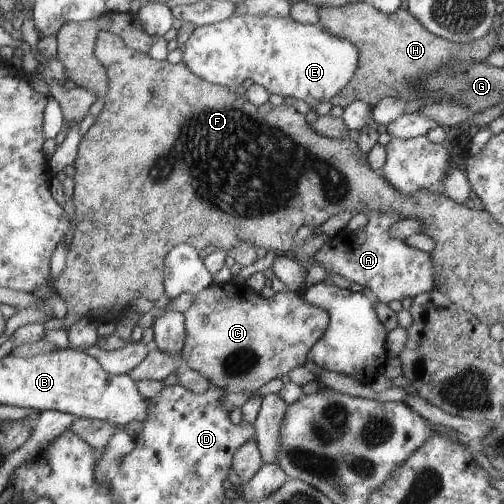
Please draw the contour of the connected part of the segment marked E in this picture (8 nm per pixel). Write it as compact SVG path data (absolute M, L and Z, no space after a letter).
M267 14L231 15L213 24L195 27L179 49L182 54L180 61L205 82L234 89L249 78L266 88L269 94L303 100L309 108L319 102L327 102L337 94L352 78L359 64L359 49L352 41L338 37L318 24L299 24L288 16L272 17Z

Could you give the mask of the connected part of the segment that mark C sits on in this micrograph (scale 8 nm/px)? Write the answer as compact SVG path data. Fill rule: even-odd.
M245 282L212 284L194 294L193 303L185 310L184 345L180 358L188 369L197 371L211 386L234 393L255 393L259 386L287 374L307 361L306 354L328 323L328 312L305 302L296 291L276 292L269 298L252 291Z

